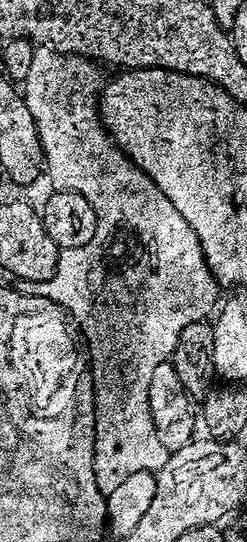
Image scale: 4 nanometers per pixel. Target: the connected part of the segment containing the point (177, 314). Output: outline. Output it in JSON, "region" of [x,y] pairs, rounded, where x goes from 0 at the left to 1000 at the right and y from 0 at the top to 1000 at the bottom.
{"region":[[[174,83],[154,89],[150,138],[158,131],[158,175],[113,173],[105,185],[117,194],[117,208],[134,208],[134,223],[150,231],[150,245],[174,269],[182,323],[186,328],[206,328],[211,339],[202,343],[219,351],[308,352],[328,356],[328,363],[344,363],[368,373],[377,386],[393,393],[393,423],[377,430],[377,445],[360,445],[324,456],[263,456],[243,461],[231,496],[215,504],[215,511],[198,511],[198,518],[178,522],[93,522],[85,533],[105,544],[182,548],[198,555],[227,559],[231,565],[251,566],[312,598],[316,609],[344,627],[344,640],[360,649],[360,668],[385,675],[385,685],[401,690],[401,708],[393,710],[401,819],[377,849],[385,875],[401,886],[405,902],[433,913],[474,917],[490,902],[506,902],[506,893],[518,891],[522,880],[538,880],[538,873],[555,873],[559,867],[595,862],[623,862],[656,849],[644,845],[664,845],[660,815],[636,799],[628,779],[611,768],[611,755],[595,745],[603,703],[619,696],[636,673],[680,668],[692,653],[709,649],[709,638],[733,622],[733,607],[749,607],[785,596],[826,594],[874,572],[879,561],[891,557],[887,537],[895,539],[895,524],[870,517],[870,506],[858,504],[838,487],[798,430],[781,430],[781,423],[765,423],[765,408],[749,408],[749,400],[733,400],[733,393],[717,393],[717,386],[700,386],[700,371],[684,371],[684,363],[668,363],[668,356],[652,356],[652,349],[636,349],[628,336],[555,303],[518,293],[514,284],[486,271],[470,271],[449,251],[437,249],[433,238],[417,231],[409,207],[393,196],[393,172],[413,170],[425,159],[425,146],[401,140],[401,131],[385,124],[397,122],[360,107],[312,101],[263,103],[239,94],[215,92],[202,83]]]}

